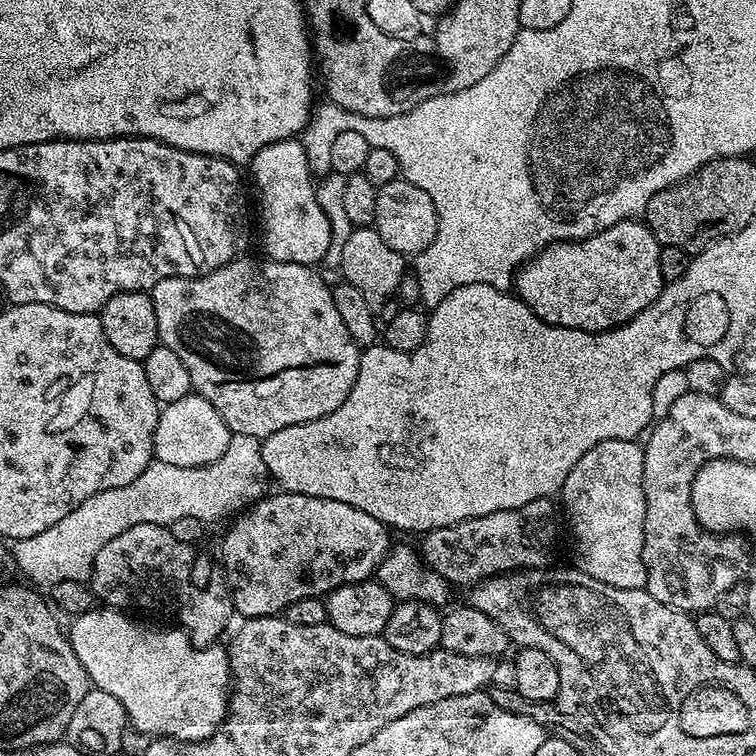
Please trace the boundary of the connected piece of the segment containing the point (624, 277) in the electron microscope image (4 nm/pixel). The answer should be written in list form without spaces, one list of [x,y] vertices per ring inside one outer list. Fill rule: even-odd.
[[[639,219],[623,220],[584,240],[561,240],[537,252],[516,273],[514,292],[547,324],[587,332],[607,332],[610,328],[618,328],[633,320],[660,297],[665,285],[662,270],[658,270],[661,247],[647,224]]]

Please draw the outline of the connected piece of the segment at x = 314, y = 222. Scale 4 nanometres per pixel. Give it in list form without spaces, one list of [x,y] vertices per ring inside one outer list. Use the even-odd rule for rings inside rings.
[[[299,139],[279,140],[262,150],[250,162],[252,180],[260,195],[260,228],[264,231],[263,255],[278,262],[316,266],[324,259],[332,238],[332,224],[316,197],[314,173]]]

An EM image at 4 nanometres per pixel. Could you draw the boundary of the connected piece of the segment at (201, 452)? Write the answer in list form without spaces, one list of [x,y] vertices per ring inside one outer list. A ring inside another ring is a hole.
[[[195,394],[161,407],[152,447],[155,459],[170,462],[170,466],[202,466],[213,464],[223,454],[226,432],[222,418],[210,407],[205,407],[200,416],[200,408],[202,401]]]

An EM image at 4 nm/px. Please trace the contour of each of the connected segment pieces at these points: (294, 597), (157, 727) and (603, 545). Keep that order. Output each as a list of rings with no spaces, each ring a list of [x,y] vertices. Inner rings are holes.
[[[283,490],[277,491],[277,493],[277,496],[265,494],[249,507],[252,508],[249,512],[241,511],[239,513],[241,516],[229,526],[228,533],[224,536],[224,569],[222,569],[222,575],[228,585],[235,615],[240,618],[274,616],[283,613],[284,608],[290,606],[290,602],[298,602],[302,598],[310,598],[311,596],[323,597],[343,584],[357,584],[367,580],[375,573],[376,567],[381,564],[390,551],[390,543],[388,544],[389,529],[378,518],[374,518],[346,502],[303,496],[297,492],[285,492]]]
[[[96,606],[71,621],[72,632],[70,628],[67,638],[89,681],[95,687],[106,690],[106,694],[114,694],[126,710],[129,725],[140,732],[149,732],[149,737],[171,738],[176,742],[212,739],[221,731],[220,723],[224,724],[228,715],[232,671],[227,651],[220,646],[197,646],[175,626],[147,628],[132,620],[135,619],[131,615],[117,609]]]
[[[608,439],[592,447],[567,476],[560,500],[570,524],[575,567],[619,589],[644,588],[647,576],[643,557],[646,514],[643,447],[637,441],[624,439]]]

